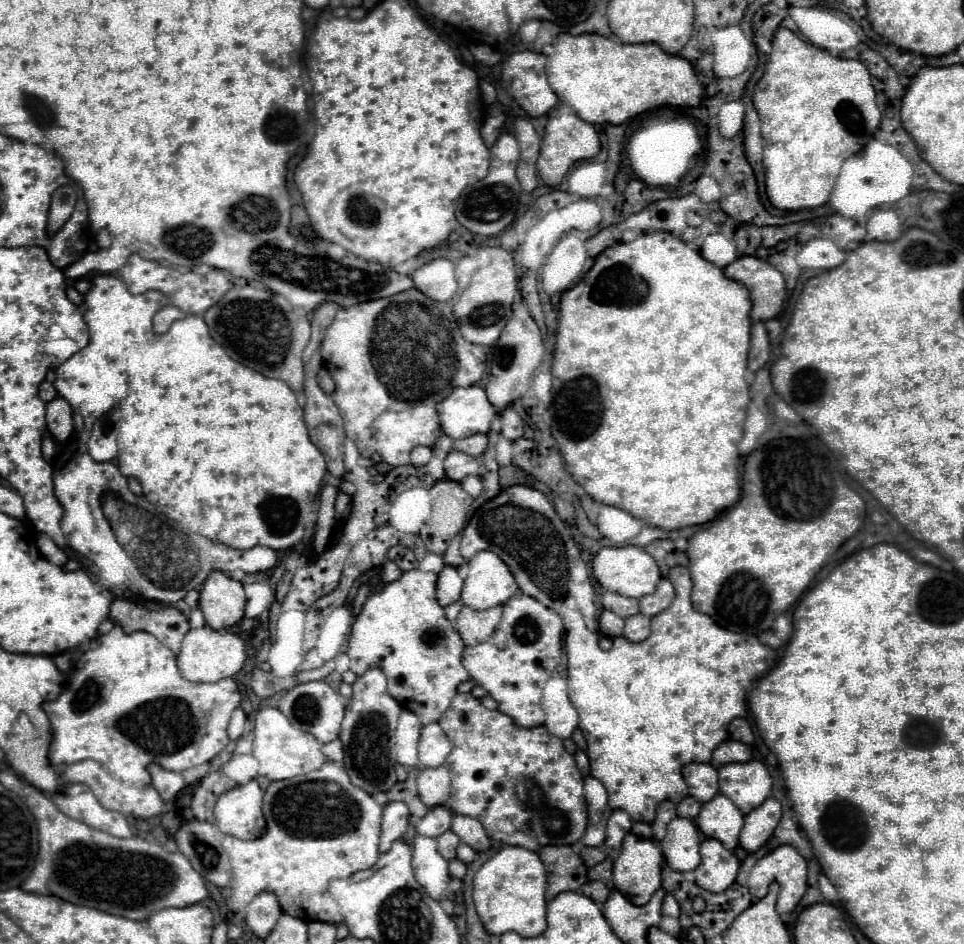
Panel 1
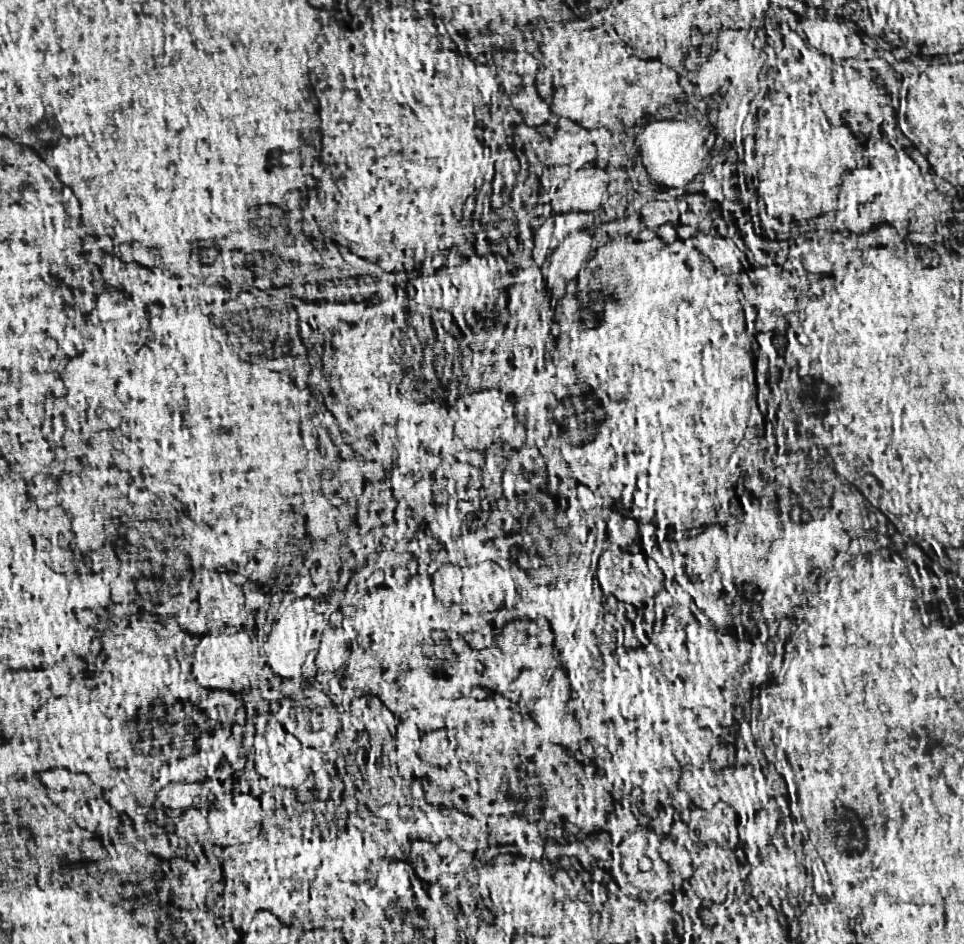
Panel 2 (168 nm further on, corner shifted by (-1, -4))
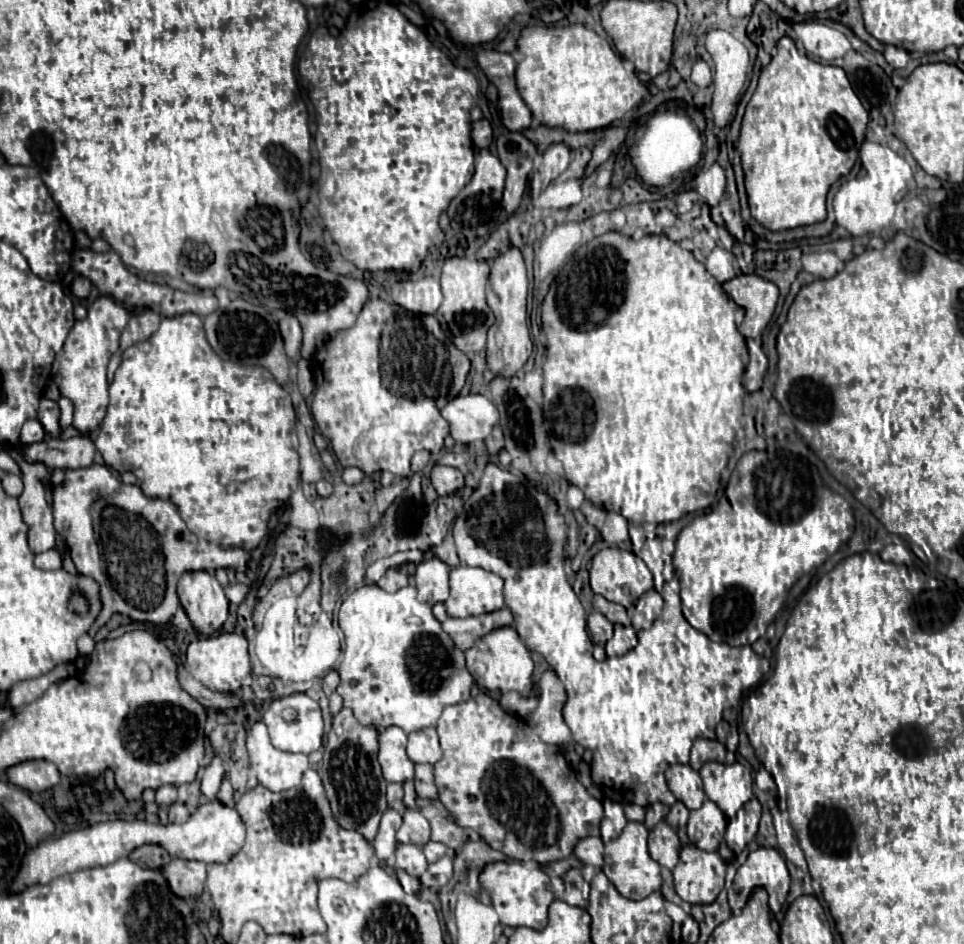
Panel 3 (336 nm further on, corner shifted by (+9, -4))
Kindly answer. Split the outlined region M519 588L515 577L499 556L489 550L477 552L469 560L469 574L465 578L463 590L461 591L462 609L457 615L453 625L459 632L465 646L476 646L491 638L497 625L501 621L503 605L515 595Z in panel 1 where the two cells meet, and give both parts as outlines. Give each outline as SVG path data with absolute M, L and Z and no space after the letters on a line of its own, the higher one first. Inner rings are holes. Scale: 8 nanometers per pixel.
M489 550L469 560L469 574L461 591L461 602L473 610L487 610L518 595L515 577L499 556Z
M463 605L453 625L466 647L476 646L491 638L501 621L502 612L503 605L487 610L473 610Z

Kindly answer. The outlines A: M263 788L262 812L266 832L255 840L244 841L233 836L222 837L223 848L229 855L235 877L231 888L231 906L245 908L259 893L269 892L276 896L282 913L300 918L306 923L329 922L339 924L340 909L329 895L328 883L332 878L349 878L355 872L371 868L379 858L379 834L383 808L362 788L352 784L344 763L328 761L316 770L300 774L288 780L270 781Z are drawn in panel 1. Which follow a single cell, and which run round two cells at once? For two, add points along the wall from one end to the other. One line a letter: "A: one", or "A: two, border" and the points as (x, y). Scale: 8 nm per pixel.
A: one

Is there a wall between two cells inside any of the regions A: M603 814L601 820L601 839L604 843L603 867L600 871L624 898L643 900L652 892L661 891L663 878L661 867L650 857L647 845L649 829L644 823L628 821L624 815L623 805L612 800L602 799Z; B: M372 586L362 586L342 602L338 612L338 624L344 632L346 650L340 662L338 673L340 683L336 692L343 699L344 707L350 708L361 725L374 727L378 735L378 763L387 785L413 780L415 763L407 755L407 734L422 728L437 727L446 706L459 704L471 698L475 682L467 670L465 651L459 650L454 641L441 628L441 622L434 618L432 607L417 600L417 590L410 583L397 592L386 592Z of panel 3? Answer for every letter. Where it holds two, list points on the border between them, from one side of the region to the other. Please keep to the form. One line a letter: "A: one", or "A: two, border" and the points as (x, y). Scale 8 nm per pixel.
A: two, border (628, 821), (616, 837), (609, 839), (604, 844)
B: two, border (379, 733), (390, 725), (397, 725), (406, 734)

